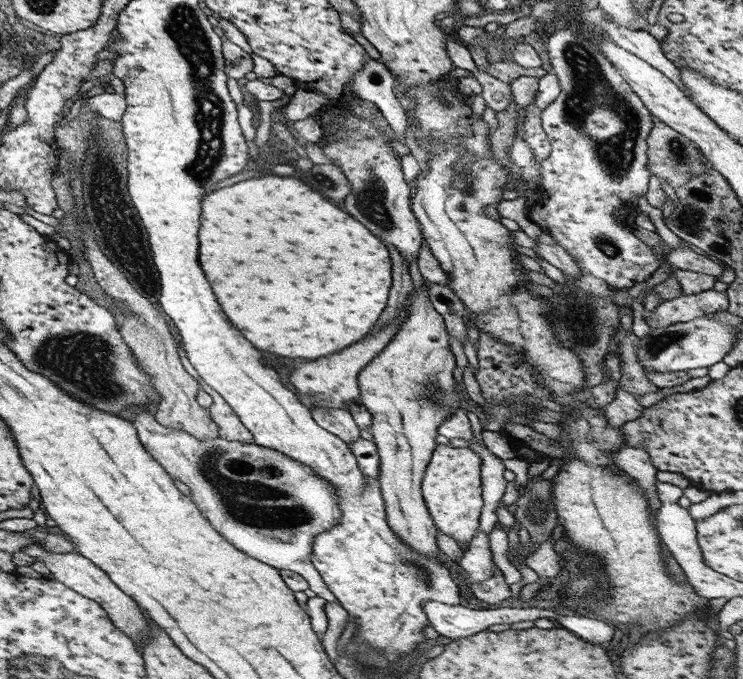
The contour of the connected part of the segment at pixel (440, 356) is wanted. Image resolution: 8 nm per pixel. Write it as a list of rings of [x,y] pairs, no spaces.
[[[425,283],[408,296],[409,317],[387,346],[357,374],[358,403],[371,415],[368,431],[378,454],[378,485],[387,525],[415,551],[443,563],[435,544],[436,528],[421,497],[421,480],[437,446],[435,436],[439,423],[462,407],[451,374],[455,358],[449,348],[443,318],[431,307]]]

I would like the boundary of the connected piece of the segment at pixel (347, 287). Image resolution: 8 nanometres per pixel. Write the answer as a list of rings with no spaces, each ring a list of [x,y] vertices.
[[[261,176],[219,188],[200,202],[199,268],[229,322],[255,348],[287,358],[317,358],[359,340],[379,318],[391,286],[385,246],[349,214],[292,176]]]

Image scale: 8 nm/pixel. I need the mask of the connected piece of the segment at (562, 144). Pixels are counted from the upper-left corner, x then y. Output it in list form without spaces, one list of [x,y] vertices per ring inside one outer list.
[[[562,26],[548,37],[546,50],[549,64],[559,80],[559,94],[541,110],[541,126],[550,151],[540,162],[541,185],[537,189],[541,196],[525,214],[532,223],[554,238],[581,271],[587,271],[613,288],[628,289],[645,281],[660,265],[659,258],[635,238],[629,226],[613,219],[614,209],[632,207],[634,199],[646,193],[646,140],[653,126],[652,115],[613,64],[599,52],[593,38]]]

